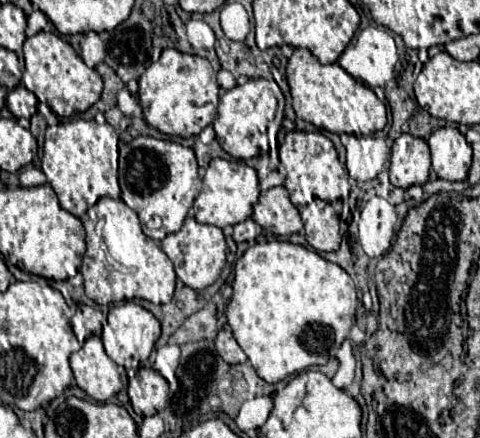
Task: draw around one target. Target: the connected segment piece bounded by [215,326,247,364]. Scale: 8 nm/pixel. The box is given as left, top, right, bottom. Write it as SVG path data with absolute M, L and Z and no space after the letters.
M227 326L219 330L219 334L215 338L215 348L217 348L219 356L229 364L243 364L247 360L245 352L239 348L237 340L233 338L233 334L231 334L231 330Z

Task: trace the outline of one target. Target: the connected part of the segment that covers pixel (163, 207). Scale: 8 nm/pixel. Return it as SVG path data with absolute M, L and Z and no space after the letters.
M137 136L119 150L119 186L121 200L137 212L143 232L161 242L167 234L181 230L183 220L201 190L195 152L193 148L171 140Z

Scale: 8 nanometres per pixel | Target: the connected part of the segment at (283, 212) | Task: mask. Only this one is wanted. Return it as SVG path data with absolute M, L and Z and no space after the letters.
M285 186L261 192L259 202L253 208L253 220L277 236L289 236L303 230L303 220L289 200Z

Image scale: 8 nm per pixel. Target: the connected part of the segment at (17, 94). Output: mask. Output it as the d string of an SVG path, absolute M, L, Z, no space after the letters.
M19 84L7 94L7 108L15 118L31 118L37 112L37 98L23 84Z

